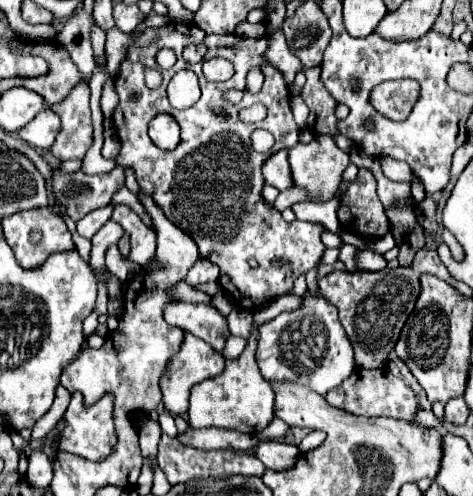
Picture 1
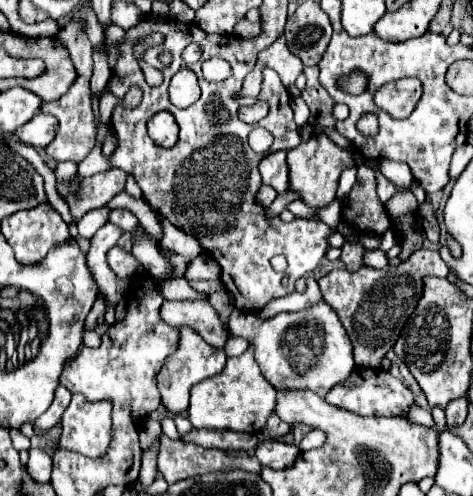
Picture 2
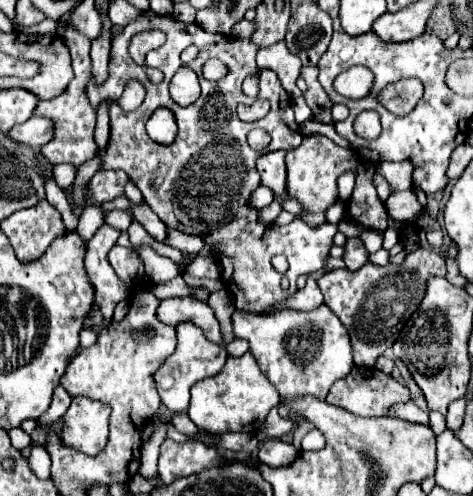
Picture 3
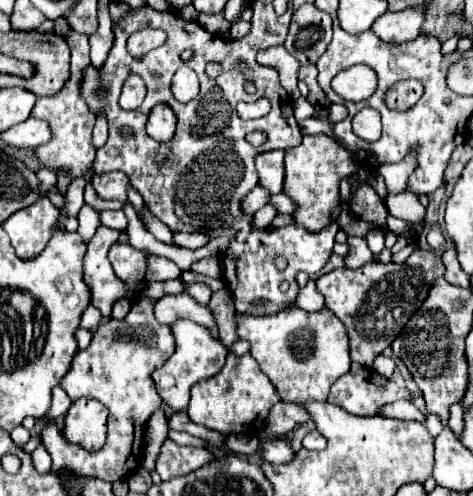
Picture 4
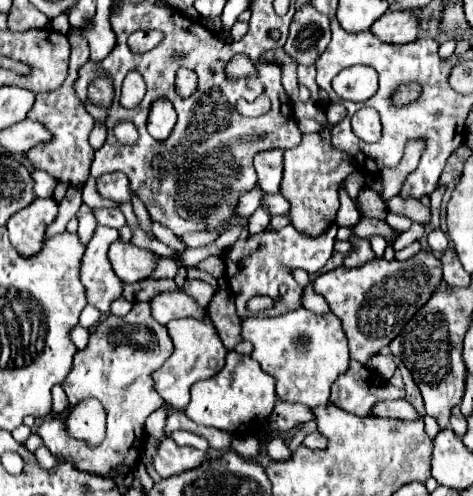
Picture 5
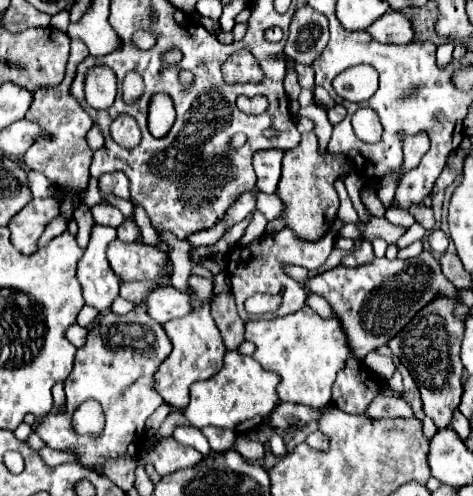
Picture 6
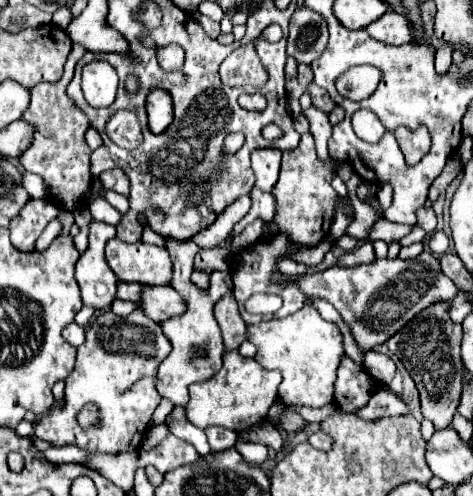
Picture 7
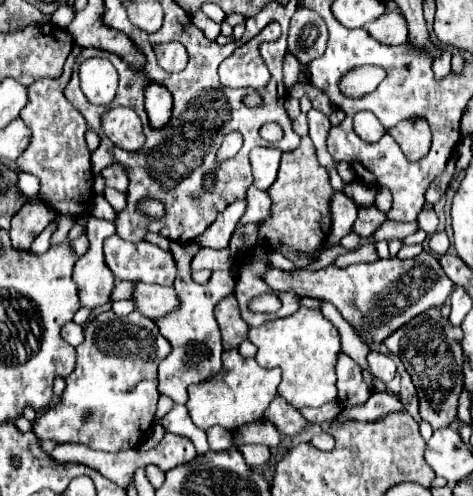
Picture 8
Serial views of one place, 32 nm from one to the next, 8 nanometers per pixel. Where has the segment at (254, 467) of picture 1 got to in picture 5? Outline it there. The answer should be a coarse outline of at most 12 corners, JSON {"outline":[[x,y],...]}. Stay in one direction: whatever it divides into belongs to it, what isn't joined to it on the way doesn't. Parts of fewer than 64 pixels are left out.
{"outline":[[164,438],[152,458],[162,478],[200,466],[204,452]]}

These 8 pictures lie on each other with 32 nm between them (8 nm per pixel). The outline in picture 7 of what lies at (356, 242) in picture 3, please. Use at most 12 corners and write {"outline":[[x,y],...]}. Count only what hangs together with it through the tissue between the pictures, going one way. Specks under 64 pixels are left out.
{"outline":[[362,242],[358,248],[338,258],[338,266],[350,262],[376,260],[372,242]]}

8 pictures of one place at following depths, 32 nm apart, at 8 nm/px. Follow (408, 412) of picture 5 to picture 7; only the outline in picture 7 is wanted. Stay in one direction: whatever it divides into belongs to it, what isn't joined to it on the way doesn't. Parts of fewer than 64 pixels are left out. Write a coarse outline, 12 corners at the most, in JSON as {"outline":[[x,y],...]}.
{"outline":[[388,390],[376,392],[358,418],[408,414],[408,406]]}

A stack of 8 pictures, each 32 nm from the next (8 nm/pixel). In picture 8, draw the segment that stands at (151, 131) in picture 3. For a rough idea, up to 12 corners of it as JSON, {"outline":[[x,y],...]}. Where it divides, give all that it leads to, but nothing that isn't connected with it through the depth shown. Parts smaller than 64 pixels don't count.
{"outline":[[162,84],[144,88],[144,106],[152,128],[172,114],[172,94]]}

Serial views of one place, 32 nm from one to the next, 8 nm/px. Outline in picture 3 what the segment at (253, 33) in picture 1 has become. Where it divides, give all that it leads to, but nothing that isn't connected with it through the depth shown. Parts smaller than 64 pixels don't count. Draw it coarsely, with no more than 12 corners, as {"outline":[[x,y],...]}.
{"outline":[[242,19],[240,25],[234,25],[231,36],[245,38],[251,36],[255,24]]}

